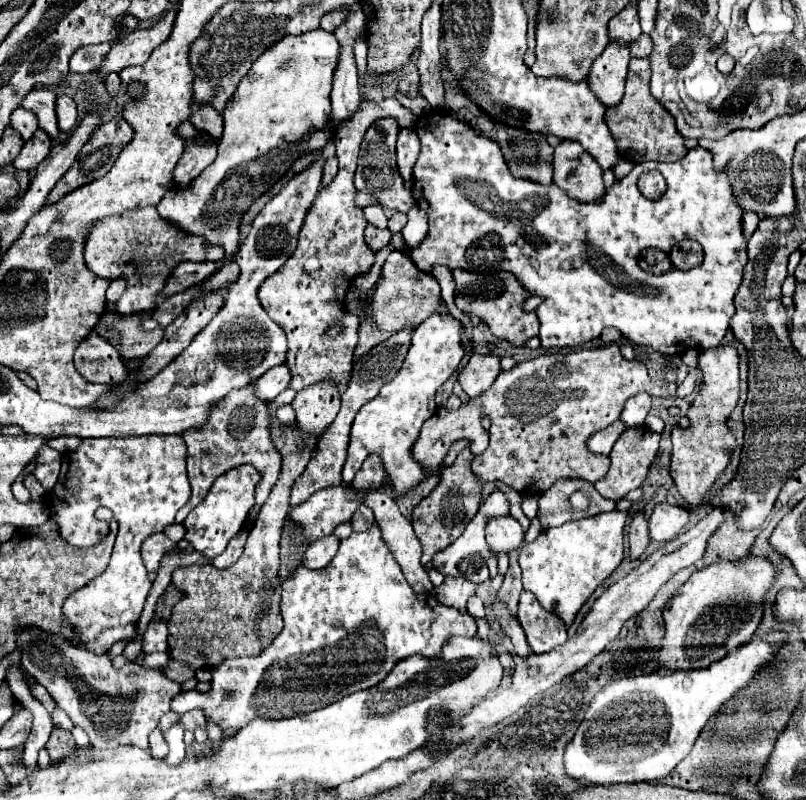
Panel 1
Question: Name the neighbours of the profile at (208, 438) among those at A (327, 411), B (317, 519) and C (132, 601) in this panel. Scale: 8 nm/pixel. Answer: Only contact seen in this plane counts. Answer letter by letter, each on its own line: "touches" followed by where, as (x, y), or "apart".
A: apart
B: apart
C: touches (186, 476)

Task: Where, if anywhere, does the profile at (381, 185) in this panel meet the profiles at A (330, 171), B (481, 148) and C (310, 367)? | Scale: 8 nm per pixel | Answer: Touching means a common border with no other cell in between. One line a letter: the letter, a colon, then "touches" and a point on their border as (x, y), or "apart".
A: apart
B: touches (413, 198)
C: touches (361, 142)

